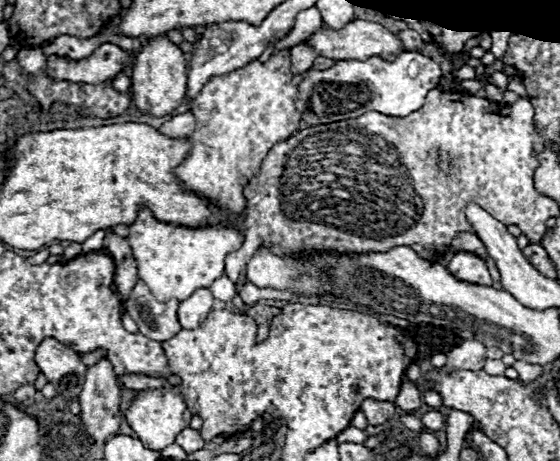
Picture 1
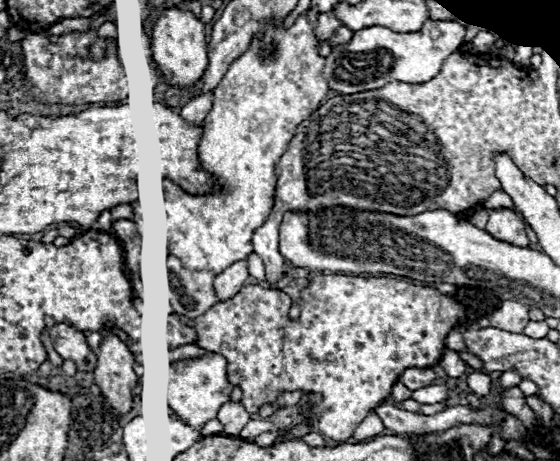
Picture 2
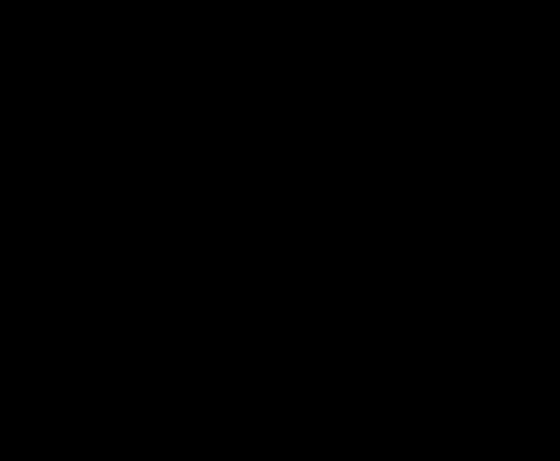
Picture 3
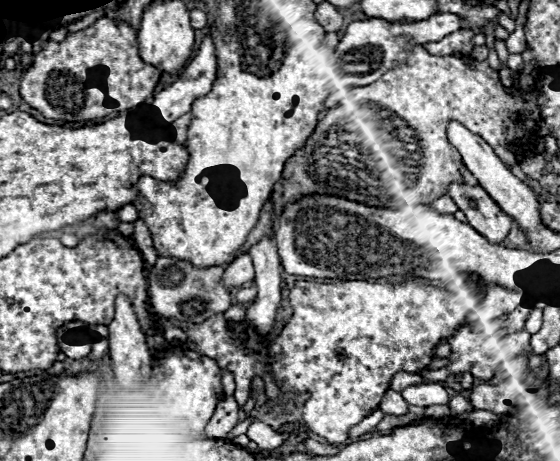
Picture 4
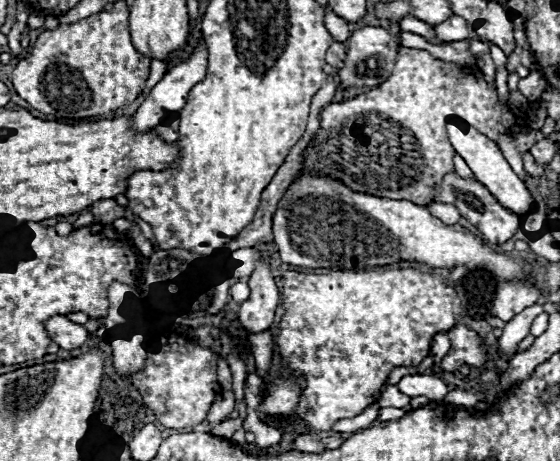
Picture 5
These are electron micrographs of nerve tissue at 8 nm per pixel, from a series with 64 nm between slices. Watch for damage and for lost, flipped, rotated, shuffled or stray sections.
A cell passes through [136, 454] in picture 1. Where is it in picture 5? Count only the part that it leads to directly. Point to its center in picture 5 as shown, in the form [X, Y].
[143, 449]

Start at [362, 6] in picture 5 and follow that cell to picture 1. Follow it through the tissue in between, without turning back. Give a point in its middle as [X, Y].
[336, 5]

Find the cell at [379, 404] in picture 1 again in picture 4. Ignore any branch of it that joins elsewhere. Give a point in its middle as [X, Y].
[400, 382]

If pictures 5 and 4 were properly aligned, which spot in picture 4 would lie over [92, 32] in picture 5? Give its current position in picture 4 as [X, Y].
[96, 38]

